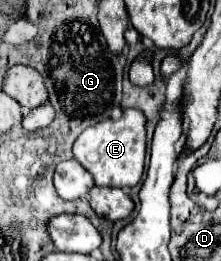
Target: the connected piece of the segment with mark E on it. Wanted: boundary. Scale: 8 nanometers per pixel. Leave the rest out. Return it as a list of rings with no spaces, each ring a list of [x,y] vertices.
[[[126,109],[118,121],[100,121],[74,141],[74,159],[92,173],[96,185],[102,187],[134,187],[140,183],[146,161],[146,117],[138,109]]]

